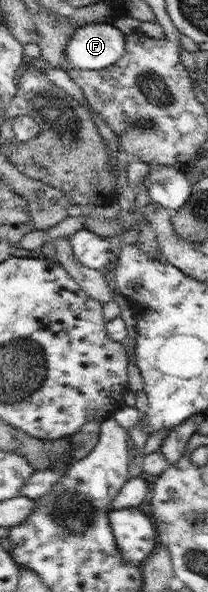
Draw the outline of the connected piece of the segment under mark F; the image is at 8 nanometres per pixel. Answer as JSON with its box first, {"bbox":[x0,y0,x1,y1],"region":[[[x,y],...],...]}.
{"bbox":[65,23,125,70],"region":[[[91,23],[74,31],[65,60],[72,67],[100,70],[113,65],[125,51],[125,34],[113,24]]]}

